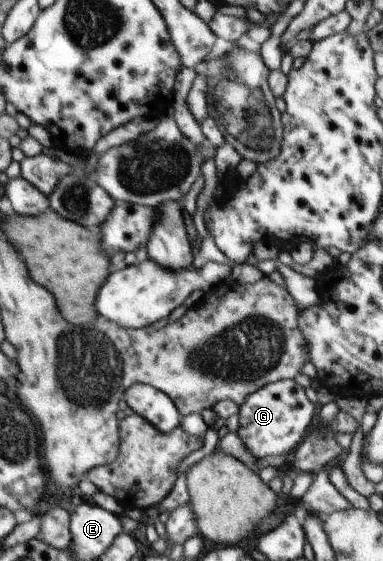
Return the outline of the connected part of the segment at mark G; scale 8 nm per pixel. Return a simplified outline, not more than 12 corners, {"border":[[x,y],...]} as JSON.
{"border":[[294,380],[255,391],[236,433],[256,460],[307,437],[315,404]]}

